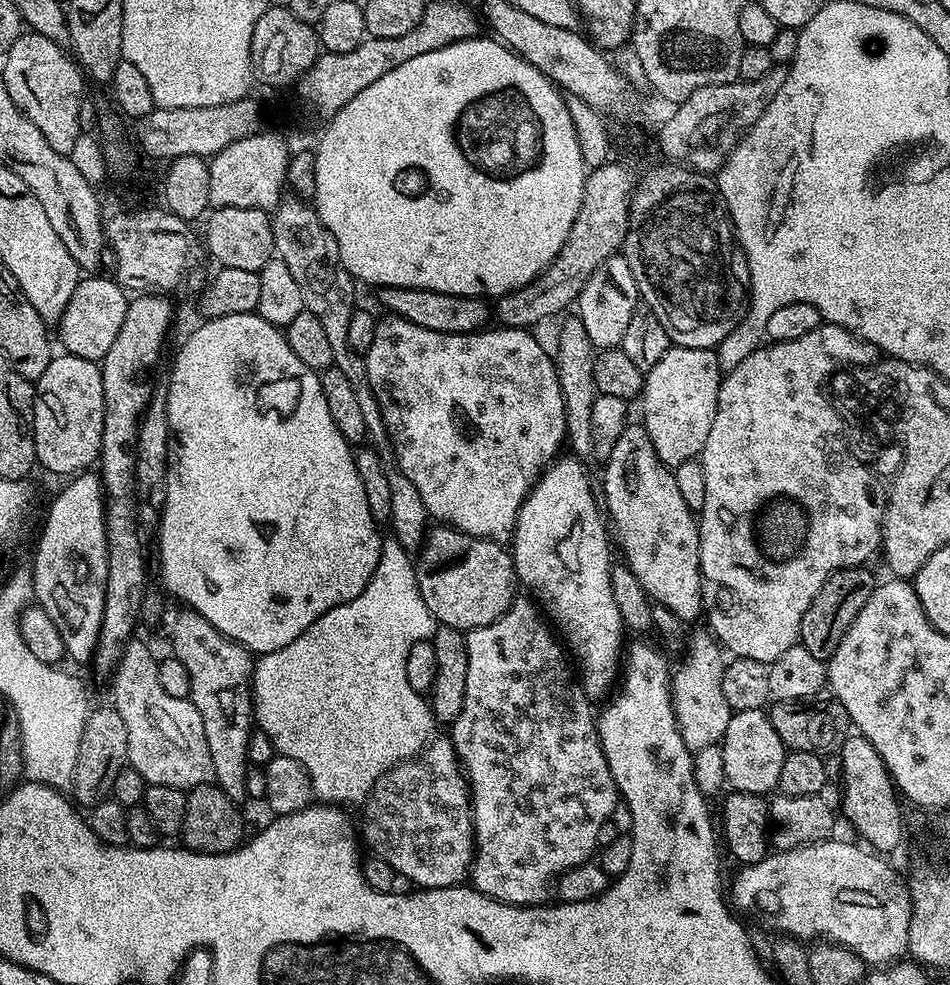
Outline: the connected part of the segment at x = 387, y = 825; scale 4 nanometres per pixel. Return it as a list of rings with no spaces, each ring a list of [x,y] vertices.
[[[437,735],[428,741],[426,747],[416,756],[409,756],[401,764],[396,764],[388,772],[376,777],[374,786],[370,790],[367,800],[362,805],[364,811],[364,840],[372,847],[371,851],[375,855],[381,856],[396,872],[397,877],[413,880],[413,885],[425,888],[454,888],[461,883],[460,880],[469,875],[472,866],[472,854],[474,851],[474,837],[472,834],[472,797],[468,795],[468,782],[464,775],[464,769],[460,767],[460,760],[456,756],[456,751],[451,739],[447,735]]]

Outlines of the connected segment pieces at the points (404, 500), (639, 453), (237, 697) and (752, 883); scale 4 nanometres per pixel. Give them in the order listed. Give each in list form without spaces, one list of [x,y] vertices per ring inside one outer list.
[[[299,198],[288,199],[281,199],[280,205],[271,213],[275,255],[282,262],[286,262],[294,282],[298,282],[305,309],[322,322],[323,332],[326,333],[333,351],[333,365],[342,370],[342,374],[346,374],[354,399],[357,400],[358,407],[362,410],[362,418],[366,422],[367,439],[371,447],[375,448],[384,467],[388,469],[391,535],[403,548],[419,549],[430,528],[426,502],[422,502],[422,494],[418,494],[414,482],[410,482],[410,478],[406,478],[406,474],[402,474],[396,467],[396,455],[392,453],[392,445],[388,443],[388,431],[380,413],[378,398],[374,398],[374,390],[366,374],[363,355],[355,352],[348,341],[350,318],[357,307],[357,281],[344,269],[344,263],[338,254],[338,242],[334,242],[334,234],[330,234],[330,230],[326,230],[326,226],[320,221],[315,207]]]
[[[632,422],[622,430],[622,438],[614,442],[614,450],[610,450],[603,468],[602,500],[603,503],[604,500],[608,503],[606,516],[614,529],[615,539],[616,536],[620,539],[620,548],[624,551],[623,563],[634,572],[634,578],[638,578],[649,600],[672,611],[683,622],[698,619],[700,611],[704,608],[704,588],[706,589],[705,581],[700,574],[698,516],[693,508],[686,506],[686,501],[682,499],[682,493],[678,490],[675,471],[658,458],[654,442],[650,442],[650,434],[646,434],[643,423]]]
[[[180,610],[176,621],[172,624],[171,655],[186,666],[190,674],[190,699],[198,714],[202,714],[202,726],[206,730],[206,742],[210,746],[210,762],[214,762],[215,785],[223,790],[238,806],[246,800],[246,774],[248,773],[248,736],[254,731],[252,714],[252,669],[254,667],[253,653],[241,644],[227,640],[210,622],[197,612]]]
[[[829,838],[817,844],[803,844],[800,848],[773,851],[757,864],[745,864],[740,873],[730,880],[730,900],[741,913],[757,908],[769,916],[783,935],[801,942],[817,938],[840,944],[860,956],[868,966],[887,966],[901,959],[908,952],[912,896],[908,892],[908,880],[900,877],[883,855],[863,843],[851,844],[848,840]]]

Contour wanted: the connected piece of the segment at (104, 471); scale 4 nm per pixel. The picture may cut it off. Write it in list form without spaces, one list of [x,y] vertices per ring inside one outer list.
[[[140,294],[129,303],[126,310],[126,318],[122,321],[122,330],[118,330],[118,338],[114,338],[110,350],[106,350],[103,361],[100,364],[100,373],[102,374],[102,394],[104,395],[104,425],[102,426],[102,446],[100,447],[100,458],[98,461],[98,475],[102,485],[102,491],[105,498],[104,506],[104,533],[106,534],[106,542],[108,543],[108,565],[106,566],[106,578],[104,579],[104,602],[102,604],[102,622],[100,629],[94,634],[94,651],[90,657],[91,667],[96,667],[96,672],[105,678],[111,677],[115,673],[116,668],[120,664],[122,654],[126,650],[126,646],[137,635],[136,623],[141,623],[142,620],[142,602],[144,601],[144,594],[149,587],[148,584],[148,568],[144,565],[144,544],[140,541],[140,536],[136,533],[138,529],[138,500],[136,495],[136,435],[138,434],[138,426],[140,420],[144,416],[144,411],[148,405],[148,401],[154,395],[152,384],[148,381],[148,371],[155,366],[160,360],[160,351],[164,348],[164,339],[168,336],[168,331],[172,328],[172,304],[167,295],[164,294]]]

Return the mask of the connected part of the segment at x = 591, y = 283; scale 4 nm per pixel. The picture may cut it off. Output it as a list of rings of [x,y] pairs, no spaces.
[[[624,255],[606,258],[606,262],[597,266],[594,274],[590,274],[586,286],[582,286],[578,301],[578,315],[589,334],[593,349],[620,347],[622,334],[626,334],[626,326],[630,326],[630,318],[634,318],[640,303],[640,291]]]

